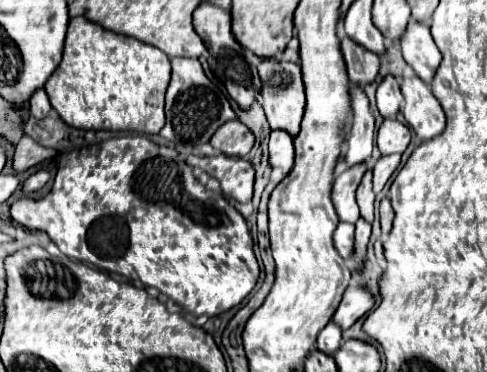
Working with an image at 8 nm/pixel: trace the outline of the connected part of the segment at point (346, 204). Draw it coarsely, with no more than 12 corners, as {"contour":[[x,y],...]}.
{"contour":[[366,162],[350,166],[332,182],[332,204],[342,222],[360,216],[354,192]]}

